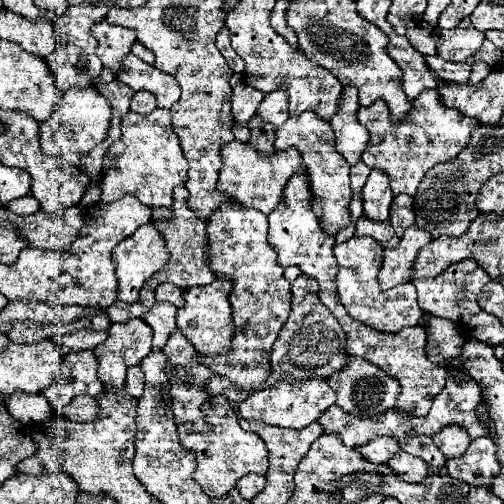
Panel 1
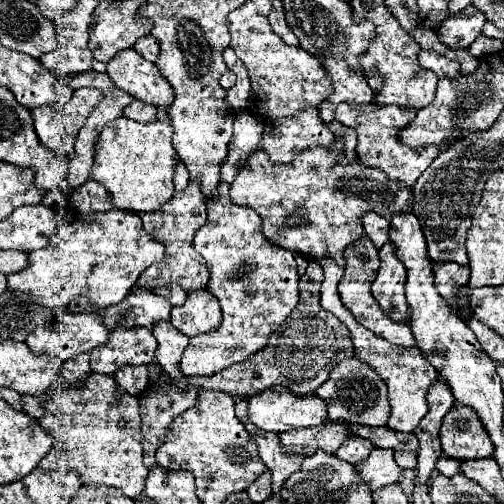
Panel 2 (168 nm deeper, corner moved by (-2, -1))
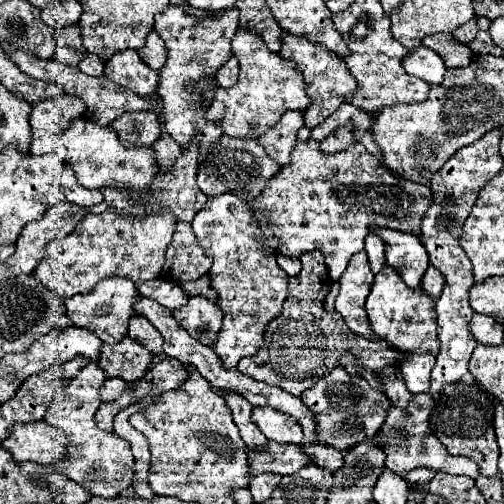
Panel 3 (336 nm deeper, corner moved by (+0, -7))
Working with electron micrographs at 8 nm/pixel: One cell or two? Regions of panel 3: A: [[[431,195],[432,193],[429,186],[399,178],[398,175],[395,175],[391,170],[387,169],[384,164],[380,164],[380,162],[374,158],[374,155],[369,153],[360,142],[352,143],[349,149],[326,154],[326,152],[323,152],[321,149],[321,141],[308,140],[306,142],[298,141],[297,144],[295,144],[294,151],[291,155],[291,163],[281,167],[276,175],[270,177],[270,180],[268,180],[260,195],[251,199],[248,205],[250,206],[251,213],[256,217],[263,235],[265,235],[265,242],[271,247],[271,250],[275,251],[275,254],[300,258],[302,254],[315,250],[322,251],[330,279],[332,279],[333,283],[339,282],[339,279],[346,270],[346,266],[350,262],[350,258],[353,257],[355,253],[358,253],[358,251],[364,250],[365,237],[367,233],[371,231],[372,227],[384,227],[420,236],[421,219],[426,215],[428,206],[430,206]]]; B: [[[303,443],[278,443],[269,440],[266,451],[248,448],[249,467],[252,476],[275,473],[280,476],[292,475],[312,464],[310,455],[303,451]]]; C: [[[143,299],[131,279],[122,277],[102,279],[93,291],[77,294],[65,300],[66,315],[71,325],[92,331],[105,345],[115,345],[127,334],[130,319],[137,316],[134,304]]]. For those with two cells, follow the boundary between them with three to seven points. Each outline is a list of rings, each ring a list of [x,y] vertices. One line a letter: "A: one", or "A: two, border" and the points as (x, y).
A: one
B: one
C: one

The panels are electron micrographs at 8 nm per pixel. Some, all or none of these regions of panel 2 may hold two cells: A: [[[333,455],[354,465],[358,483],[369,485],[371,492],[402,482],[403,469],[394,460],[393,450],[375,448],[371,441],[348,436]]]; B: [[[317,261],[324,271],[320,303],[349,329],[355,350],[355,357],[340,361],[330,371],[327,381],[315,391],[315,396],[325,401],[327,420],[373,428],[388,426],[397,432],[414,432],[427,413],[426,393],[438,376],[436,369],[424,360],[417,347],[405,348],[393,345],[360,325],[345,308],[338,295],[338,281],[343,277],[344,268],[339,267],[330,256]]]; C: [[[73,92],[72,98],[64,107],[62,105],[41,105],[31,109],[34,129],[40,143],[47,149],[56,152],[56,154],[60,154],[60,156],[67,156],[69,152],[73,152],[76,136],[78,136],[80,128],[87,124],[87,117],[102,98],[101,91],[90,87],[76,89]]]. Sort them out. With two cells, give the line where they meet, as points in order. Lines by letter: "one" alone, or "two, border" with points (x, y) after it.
A: two, border (374, 448), (363, 460), (354, 465)
B: two, border (355, 357), (371, 367), (387, 388), (387, 399), (390, 407), (387, 425)
C: one

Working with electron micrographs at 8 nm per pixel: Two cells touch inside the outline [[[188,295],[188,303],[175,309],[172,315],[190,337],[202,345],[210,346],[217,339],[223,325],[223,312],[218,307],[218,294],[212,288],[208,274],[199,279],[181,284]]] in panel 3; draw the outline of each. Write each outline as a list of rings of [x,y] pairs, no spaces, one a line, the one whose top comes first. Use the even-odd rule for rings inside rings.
[[[208,274],[204,276],[199,276],[199,279],[194,281],[189,281],[181,284],[182,289],[188,295],[188,297],[202,296],[206,297],[208,301],[217,303],[218,294],[216,294],[215,289],[212,288],[210,277]]]
[[[202,296],[190,297],[188,303],[175,309],[172,315],[190,337],[205,346],[210,346],[217,339],[223,325],[222,309]]]

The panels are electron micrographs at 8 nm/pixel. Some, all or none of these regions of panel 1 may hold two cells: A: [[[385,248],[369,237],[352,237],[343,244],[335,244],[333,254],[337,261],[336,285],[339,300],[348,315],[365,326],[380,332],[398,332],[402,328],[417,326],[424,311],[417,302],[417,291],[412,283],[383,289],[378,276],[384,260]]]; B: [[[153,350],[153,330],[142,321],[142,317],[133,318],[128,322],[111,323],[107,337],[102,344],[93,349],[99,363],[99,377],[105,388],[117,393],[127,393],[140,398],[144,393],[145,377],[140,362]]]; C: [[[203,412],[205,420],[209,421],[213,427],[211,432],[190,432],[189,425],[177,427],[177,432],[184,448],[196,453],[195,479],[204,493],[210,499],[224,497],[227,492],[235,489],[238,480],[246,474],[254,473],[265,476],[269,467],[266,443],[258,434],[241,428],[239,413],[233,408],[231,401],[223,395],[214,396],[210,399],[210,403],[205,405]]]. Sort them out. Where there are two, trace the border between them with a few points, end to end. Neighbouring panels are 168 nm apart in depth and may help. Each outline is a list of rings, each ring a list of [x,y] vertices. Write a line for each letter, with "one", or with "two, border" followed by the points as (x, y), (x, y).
A: one
B: two, border (139, 365), (133, 364), (126, 370), (126, 392)
C: one

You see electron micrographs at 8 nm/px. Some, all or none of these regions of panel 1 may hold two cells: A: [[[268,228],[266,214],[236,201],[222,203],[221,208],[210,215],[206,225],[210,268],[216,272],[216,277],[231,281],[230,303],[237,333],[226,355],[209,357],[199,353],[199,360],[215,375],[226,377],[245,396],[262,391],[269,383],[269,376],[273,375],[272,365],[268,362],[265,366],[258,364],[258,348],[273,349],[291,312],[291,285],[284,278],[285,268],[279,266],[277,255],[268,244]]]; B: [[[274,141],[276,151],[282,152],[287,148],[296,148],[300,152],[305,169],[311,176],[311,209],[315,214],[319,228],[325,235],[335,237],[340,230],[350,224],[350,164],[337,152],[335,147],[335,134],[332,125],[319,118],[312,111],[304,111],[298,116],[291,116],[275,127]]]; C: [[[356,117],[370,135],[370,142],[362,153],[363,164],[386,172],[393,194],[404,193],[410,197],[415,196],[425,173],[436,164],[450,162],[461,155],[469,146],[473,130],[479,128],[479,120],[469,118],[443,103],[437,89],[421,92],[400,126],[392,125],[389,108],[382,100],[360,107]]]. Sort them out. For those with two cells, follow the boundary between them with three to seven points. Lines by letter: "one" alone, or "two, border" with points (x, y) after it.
A: one
B: one
C: one

